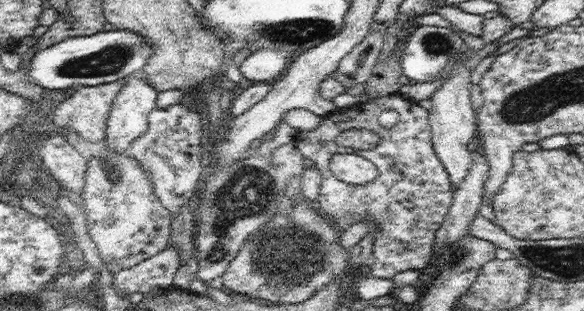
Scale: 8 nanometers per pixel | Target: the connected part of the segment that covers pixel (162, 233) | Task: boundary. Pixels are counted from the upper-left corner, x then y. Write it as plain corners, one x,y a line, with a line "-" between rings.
106,148
87,162
81,196
87,229
111,273
127,269
163,252
170,240
172,215
154,194
142,165
128,154

